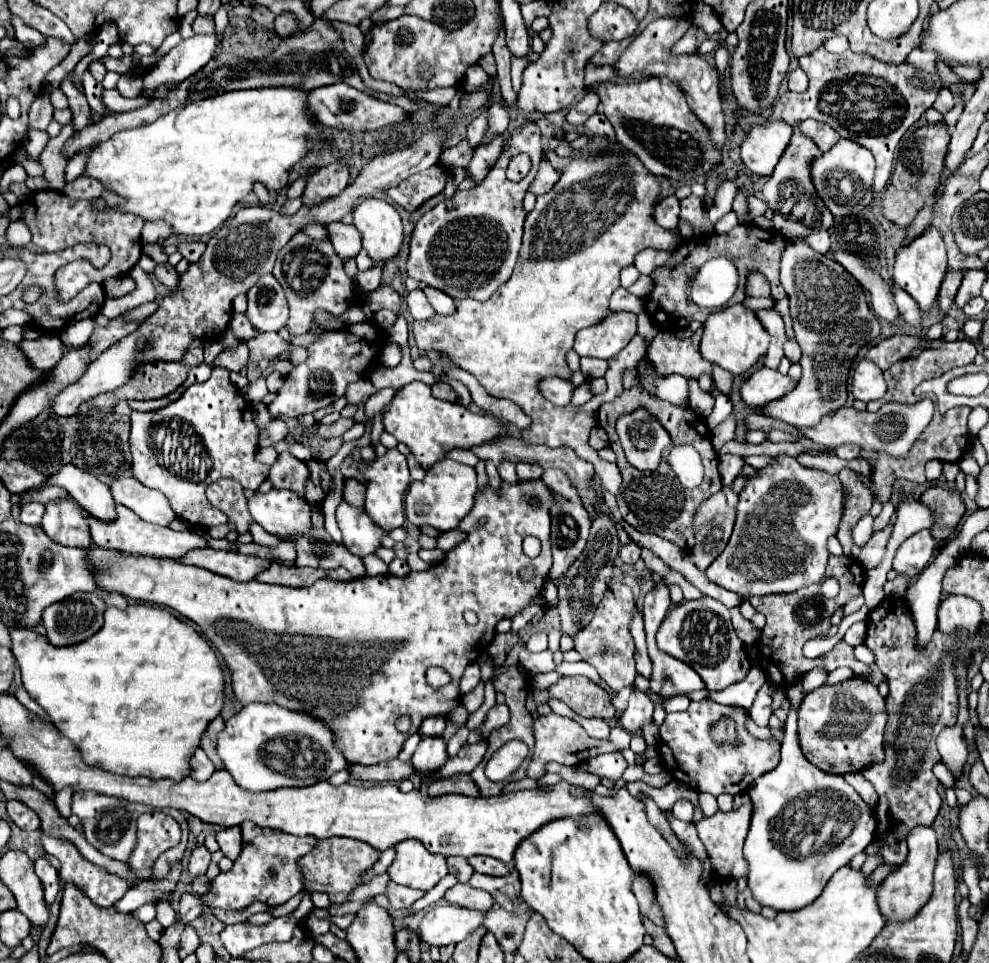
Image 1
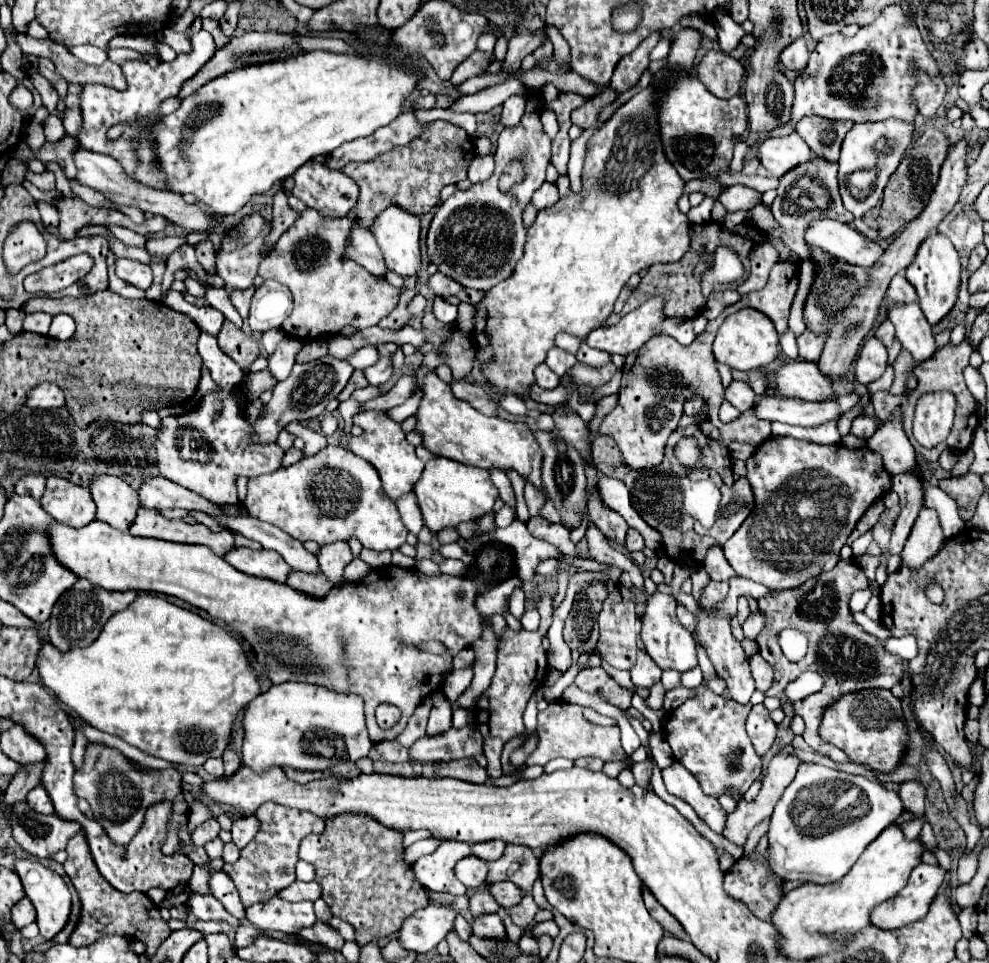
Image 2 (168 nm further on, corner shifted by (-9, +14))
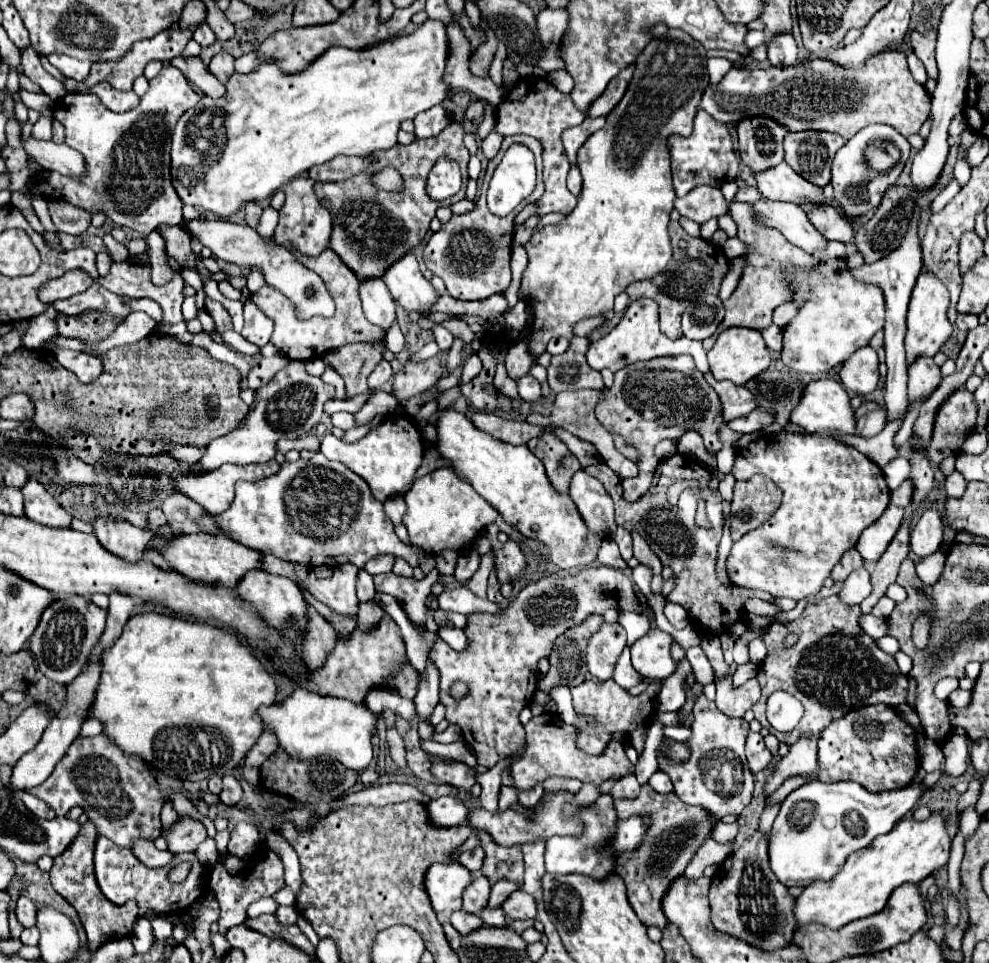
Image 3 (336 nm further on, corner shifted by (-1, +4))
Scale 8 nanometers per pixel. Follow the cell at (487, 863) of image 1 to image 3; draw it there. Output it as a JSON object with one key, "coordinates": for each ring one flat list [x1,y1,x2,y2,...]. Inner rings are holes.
{"coordinates":[[477,846,477,848,473,848,473,850,463,852,463,854,457,858,457,862,463,864,463,866,465,866,467,870,471,870,473,874,477,874,477,872,481,870,481,866,483,866,483,858,485,858,485,852,483,852,481,846]]}

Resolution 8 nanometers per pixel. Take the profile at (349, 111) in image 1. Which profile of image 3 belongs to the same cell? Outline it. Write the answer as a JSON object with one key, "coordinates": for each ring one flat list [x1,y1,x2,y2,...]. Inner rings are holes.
{"coordinates":[[442,105,434,106,427,111,419,113,414,118,414,134,417,138,434,137,449,122,451,122,451,114]]}

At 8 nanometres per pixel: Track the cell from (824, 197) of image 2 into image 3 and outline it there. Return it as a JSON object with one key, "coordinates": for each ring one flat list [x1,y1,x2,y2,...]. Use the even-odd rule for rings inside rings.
{"coordinates":[[819,206,819,220,811,220,811,222,827,240,837,240,847,244,855,234,851,222,841,218,831,206]]}

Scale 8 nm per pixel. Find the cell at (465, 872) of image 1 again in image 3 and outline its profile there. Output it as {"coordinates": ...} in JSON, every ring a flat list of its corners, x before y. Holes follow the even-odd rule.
{"coordinates":[[475,878,473,884,463,894,463,910,471,912,471,914,485,910,487,902,489,902,489,894,491,894,489,880,487,878]]}

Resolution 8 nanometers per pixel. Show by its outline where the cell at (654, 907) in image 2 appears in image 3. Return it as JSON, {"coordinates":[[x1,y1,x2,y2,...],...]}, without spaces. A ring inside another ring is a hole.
{"coordinates":[[643,786,641,794,635,800,615,800,615,810,621,819,627,819,633,814,647,814,651,818,651,830,647,830,643,846,639,846,635,854,623,854,623,858,617,858,615,872,623,878,629,904,633,906,639,920,645,926,665,928,667,918,661,910,663,894,667,892,667,886,671,886,671,882,675,882,675,878,683,874,695,850,699,850,699,846,711,836,711,822,715,820,701,806,687,806,673,792,657,794,655,790,651,790,651,786]]}

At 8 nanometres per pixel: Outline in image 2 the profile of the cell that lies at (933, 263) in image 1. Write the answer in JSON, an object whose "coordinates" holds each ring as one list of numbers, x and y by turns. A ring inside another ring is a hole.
{"coordinates":[[941,232,927,236,913,260,913,264,907,266,905,278,915,286,917,296,919,296,919,306,929,320,929,324,937,324,955,304,957,300,957,286,959,286,959,276,961,276,961,266,959,266,959,256,955,252,955,246,947,236]]}

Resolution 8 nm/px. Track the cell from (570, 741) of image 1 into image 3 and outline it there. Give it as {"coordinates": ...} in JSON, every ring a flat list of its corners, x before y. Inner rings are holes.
{"coordinates":[[545,712,541,716,533,716,525,724,525,732,527,732,527,740,529,740,527,750,523,752,519,762,515,762,511,766,511,774,513,774,515,786,519,790,531,790,537,782,543,782,549,776,577,778,581,782,591,782,591,784,599,786,605,780,611,780,611,778,619,780,619,778,635,772,635,766,625,756,623,742,615,742,615,740,609,742,609,746,605,748,605,752,601,756,585,754,583,750,579,750,575,746,575,728,563,724,557,714]]}

